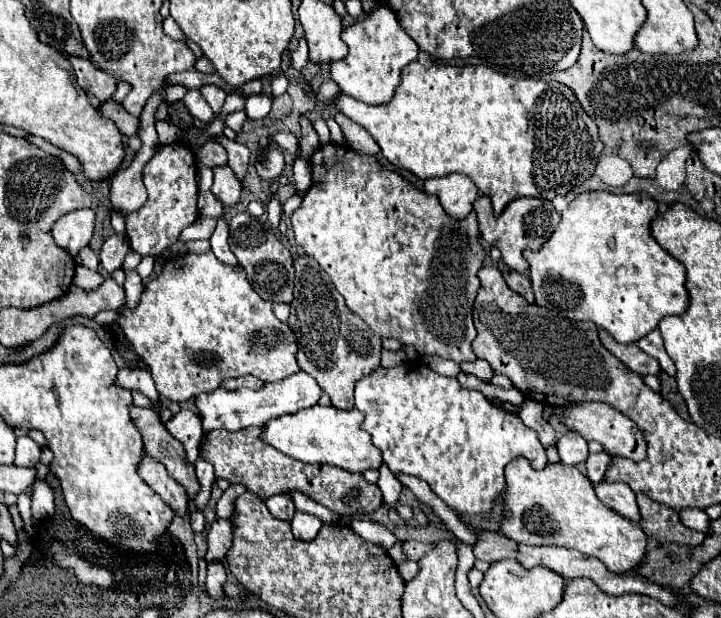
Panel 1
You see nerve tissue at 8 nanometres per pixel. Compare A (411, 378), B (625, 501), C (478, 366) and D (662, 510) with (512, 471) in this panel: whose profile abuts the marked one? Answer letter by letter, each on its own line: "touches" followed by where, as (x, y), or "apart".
A: touches (530, 466)
B: touches (610, 506)
C: apart
D: touches (643, 530)

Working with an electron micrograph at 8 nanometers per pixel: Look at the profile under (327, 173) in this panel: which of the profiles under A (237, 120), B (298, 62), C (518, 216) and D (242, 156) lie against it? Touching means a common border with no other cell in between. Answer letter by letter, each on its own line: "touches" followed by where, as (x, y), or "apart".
A: apart
B: apart
C: touches (476, 221)
D: apart

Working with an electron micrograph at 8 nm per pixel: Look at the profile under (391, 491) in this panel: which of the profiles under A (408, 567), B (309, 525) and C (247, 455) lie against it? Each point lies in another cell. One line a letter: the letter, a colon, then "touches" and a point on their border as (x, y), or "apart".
A: apart
B: apart
C: touches (381, 491)

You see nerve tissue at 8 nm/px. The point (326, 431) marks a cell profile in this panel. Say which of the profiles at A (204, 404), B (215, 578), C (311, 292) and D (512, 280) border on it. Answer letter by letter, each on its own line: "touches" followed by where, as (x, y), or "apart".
A: touches (289, 412)
B: apart
C: touches (341, 408)
D: apart

